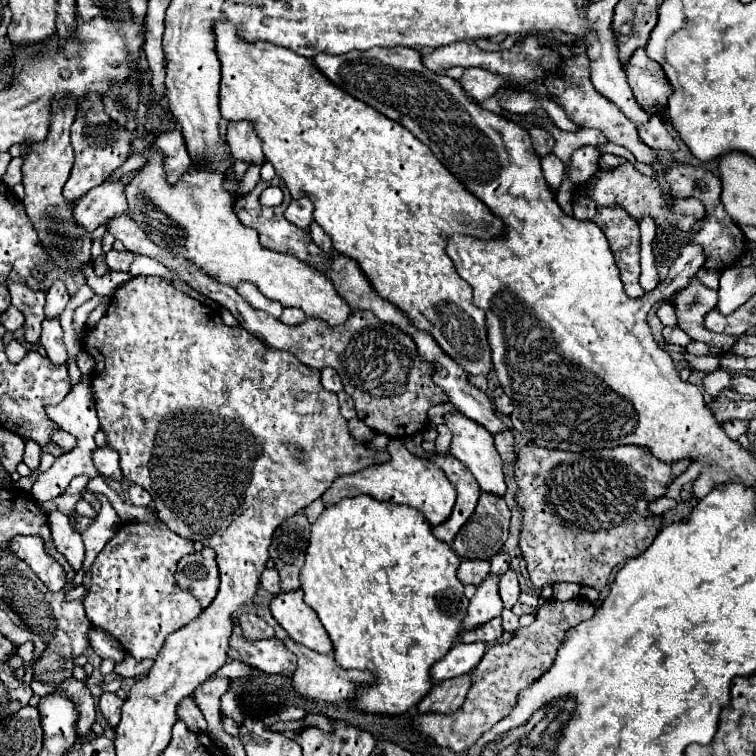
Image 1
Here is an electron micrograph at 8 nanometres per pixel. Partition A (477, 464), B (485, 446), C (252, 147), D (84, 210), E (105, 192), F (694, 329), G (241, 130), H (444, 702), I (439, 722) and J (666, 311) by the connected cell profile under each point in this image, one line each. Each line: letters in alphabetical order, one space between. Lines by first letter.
A B
C G
D E
F
H
I
J

